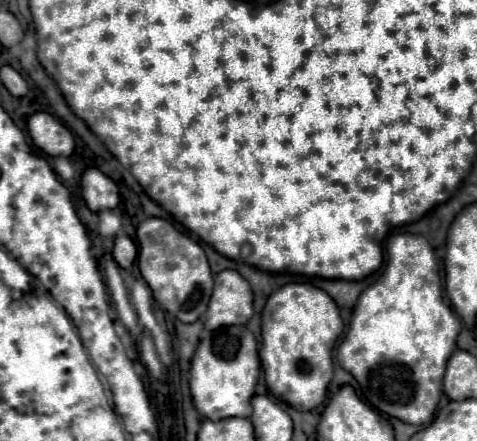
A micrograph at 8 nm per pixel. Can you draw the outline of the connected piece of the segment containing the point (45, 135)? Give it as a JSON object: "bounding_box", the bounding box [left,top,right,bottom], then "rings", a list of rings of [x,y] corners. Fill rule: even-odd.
{"bounding_box":[27,111,75,157],"rings":[[[47,111],[33,113],[29,117],[27,131],[31,135],[31,141],[51,157],[57,157],[57,155],[69,157],[75,149],[71,131]]]}

